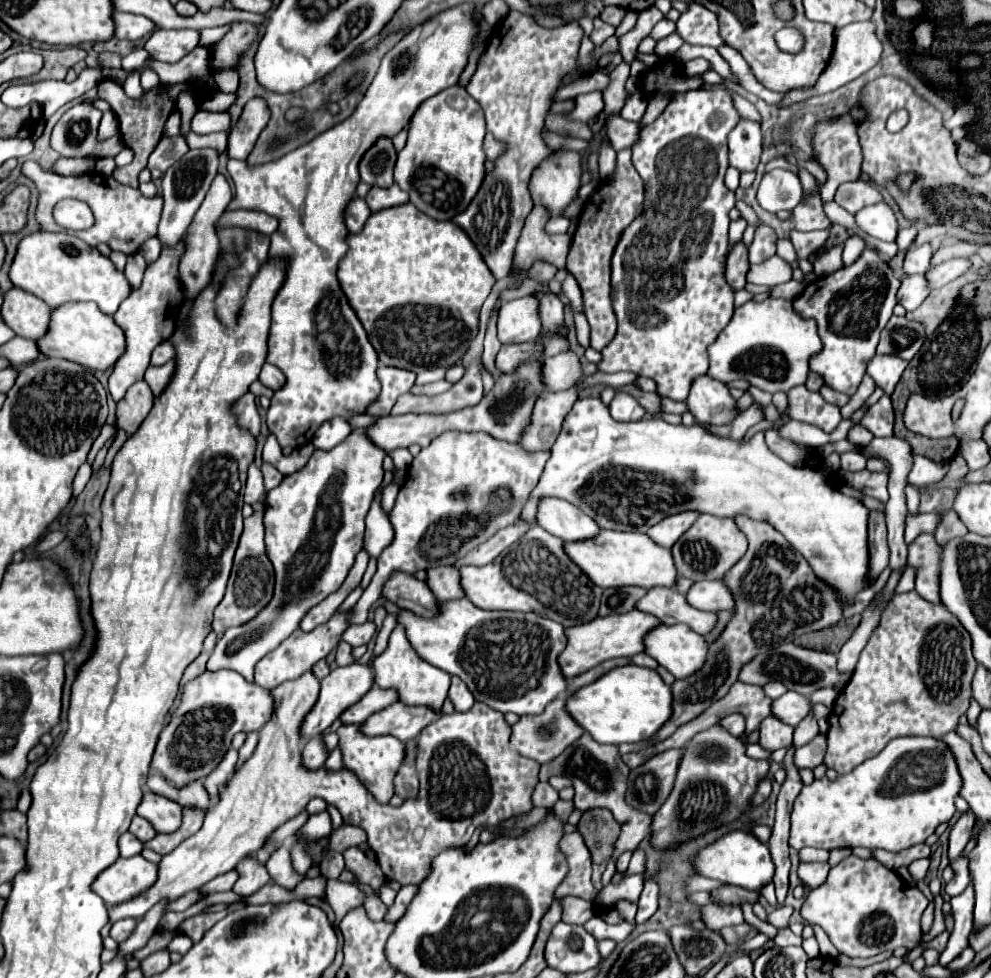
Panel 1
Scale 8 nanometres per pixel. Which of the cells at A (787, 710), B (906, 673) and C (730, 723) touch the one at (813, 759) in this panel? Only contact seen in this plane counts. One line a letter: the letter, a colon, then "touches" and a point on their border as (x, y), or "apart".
A: apart
B: touches (826, 748)
C: apart

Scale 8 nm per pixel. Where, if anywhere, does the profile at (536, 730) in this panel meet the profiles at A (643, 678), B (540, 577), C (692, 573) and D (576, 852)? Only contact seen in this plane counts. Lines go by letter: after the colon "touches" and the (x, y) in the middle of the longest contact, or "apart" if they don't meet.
A: touches (572, 716)
B: apart
C: apart
D: apart

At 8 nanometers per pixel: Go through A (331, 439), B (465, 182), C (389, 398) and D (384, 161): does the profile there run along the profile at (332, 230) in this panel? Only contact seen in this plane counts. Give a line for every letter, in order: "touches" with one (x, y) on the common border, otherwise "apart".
A: touches (323, 422)
B: touches (428, 98)
C: touches (379, 391)
D: touches (365, 151)

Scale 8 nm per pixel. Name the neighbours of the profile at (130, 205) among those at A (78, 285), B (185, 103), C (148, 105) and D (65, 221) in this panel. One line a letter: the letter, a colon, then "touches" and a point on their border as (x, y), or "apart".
A: touches (83, 240)
B: apart
C: touches (123, 183)
D: touches (77, 200)

